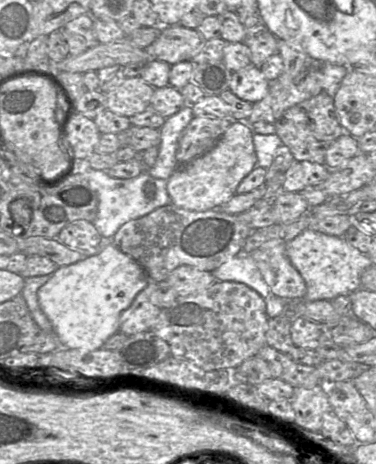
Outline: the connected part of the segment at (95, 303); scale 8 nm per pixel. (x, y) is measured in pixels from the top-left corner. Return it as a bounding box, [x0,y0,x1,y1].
[38,237,148,350]

